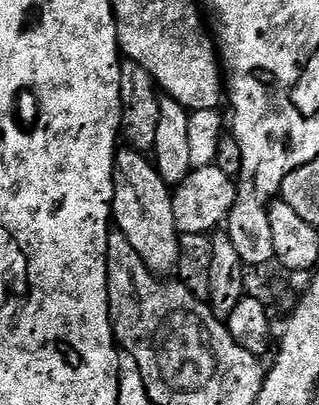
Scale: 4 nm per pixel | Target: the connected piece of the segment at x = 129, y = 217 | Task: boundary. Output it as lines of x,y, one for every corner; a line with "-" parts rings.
131,149
117,150
112,179
112,217
115,230
121,231
126,241
134,245
134,253
142,257
142,261
157,277
171,276
176,269
181,236
174,221
173,188
162,181
155,162
145,152

